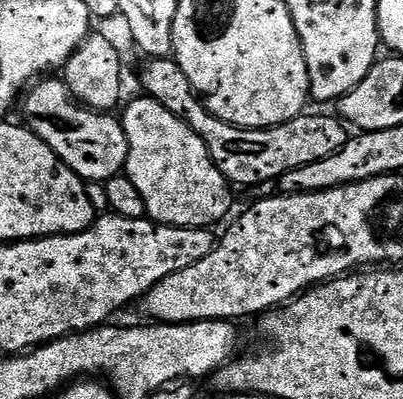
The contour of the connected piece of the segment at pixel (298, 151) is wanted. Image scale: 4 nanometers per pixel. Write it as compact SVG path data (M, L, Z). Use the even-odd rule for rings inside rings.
M173 58L145 60L142 67L142 87L149 98L154 99L168 113L184 121L204 141L216 169L227 183L242 187L254 187L257 183L273 184L284 173L300 169L300 165L312 165L312 161L324 161L324 157L337 155L348 138L348 127L341 118L330 115L297 115L292 121L278 127L263 127L260 131L247 131L245 127L231 127L220 121L192 90L180 65Z

